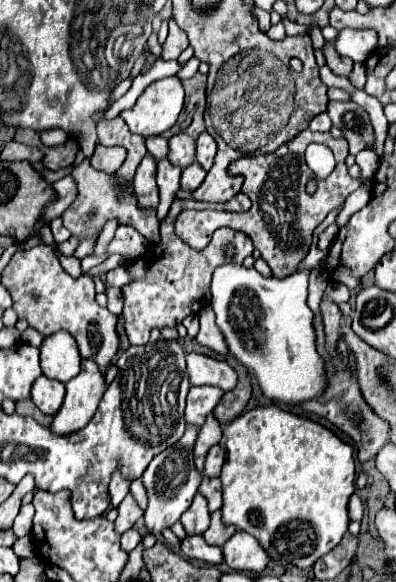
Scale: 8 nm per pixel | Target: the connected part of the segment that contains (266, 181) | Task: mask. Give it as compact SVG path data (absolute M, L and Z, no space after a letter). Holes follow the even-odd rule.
M305 129L293 141L281 145L273 155L243 157L231 165L231 175L245 177L243 193L251 197L253 207L245 213L225 213L225 211L211 211L211 209L181 211L175 223L175 233L181 235L181 239L187 245L195 249L203 249L211 241L213 231L217 231L219 227L231 227L235 231L243 231L253 239L255 249L259 249L261 257L271 267L273 277L289 277L297 271L299 263L307 255L315 227L329 215L329 211L333 211L355 189L361 187L361 181L353 179L347 173L347 167L345 167L347 155L349 155L349 147L343 137L335 139L331 137L331 133L313 133ZM309 143L325 143L337 159L335 171L329 177L317 181L315 195L305 193L305 183L313 177L313 171L305 165L305 147Z

